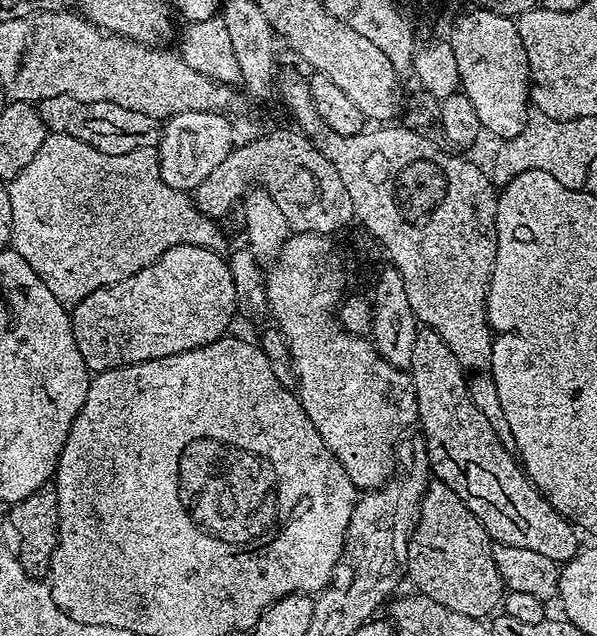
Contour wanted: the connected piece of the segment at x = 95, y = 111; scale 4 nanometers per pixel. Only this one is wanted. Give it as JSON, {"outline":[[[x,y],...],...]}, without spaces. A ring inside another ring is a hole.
{"outline":[[[50,96],[35,103],[35,107],[42,124],[51,133],[74,136],[74,140],[82,140],[82,144],[90,144],[90,148],[98,148],[98,152],[106,152],[110,156],[147,150],[160,140],[162,126],[157,119],[146,116],[146,112],[122,108],[122,104],[74,100],[74,96]]]}

